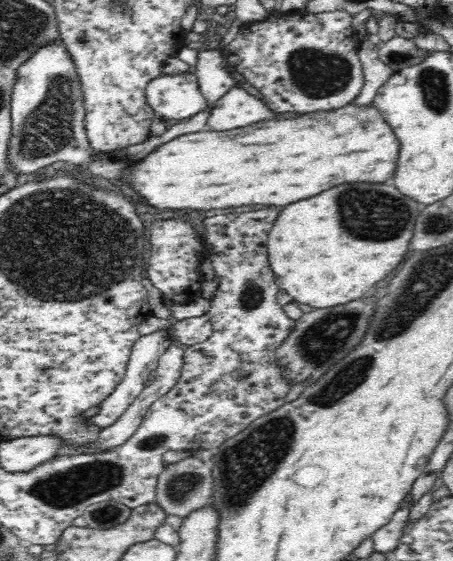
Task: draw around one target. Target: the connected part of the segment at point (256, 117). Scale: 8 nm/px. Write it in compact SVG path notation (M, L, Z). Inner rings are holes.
M234 87L217 99L209 109L205 127L210 131L230 131L267 119L289 119L304 113L272 113L243 88Z

